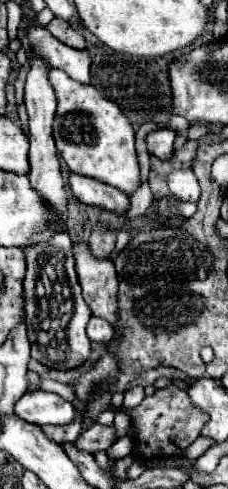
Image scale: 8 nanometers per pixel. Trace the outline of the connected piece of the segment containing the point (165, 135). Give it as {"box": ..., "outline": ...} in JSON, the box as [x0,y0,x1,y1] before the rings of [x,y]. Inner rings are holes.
{"box":[146,129,176,159],"outline":[[[160,129],[160,131],[152,131],[146,135],[146,145],[150,155],[156,155],[158,159],[170,159],[172,157],[172,143],[174,143],[176,133],[170,129]]]}

